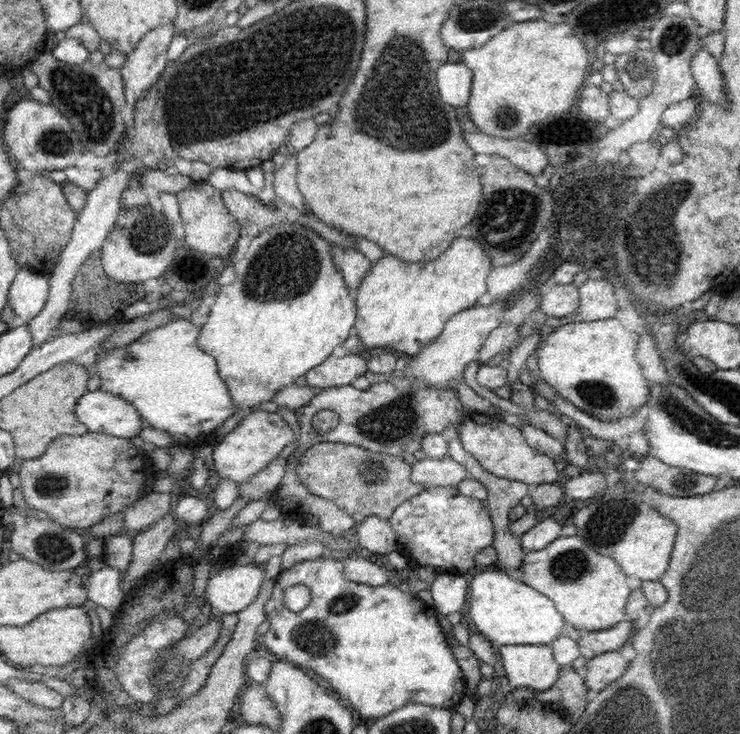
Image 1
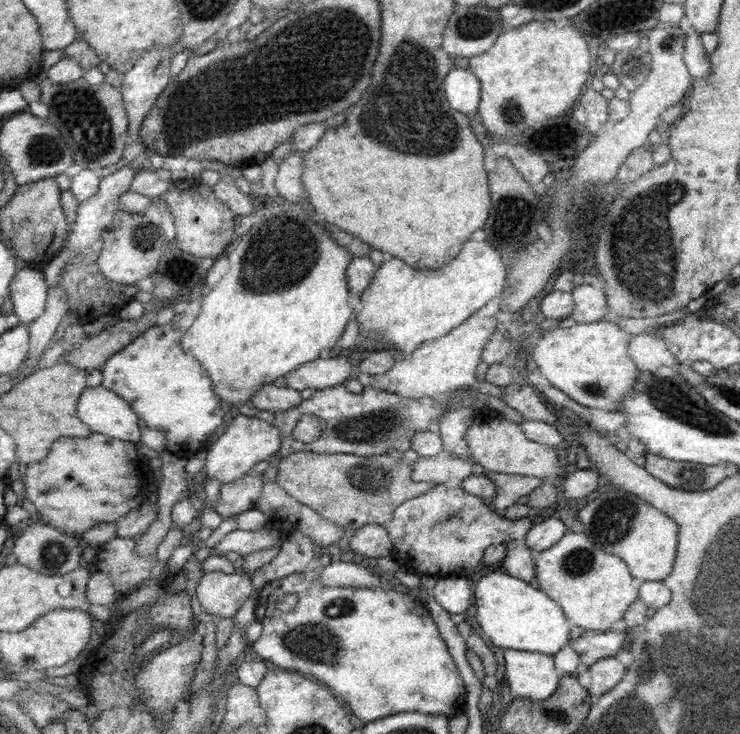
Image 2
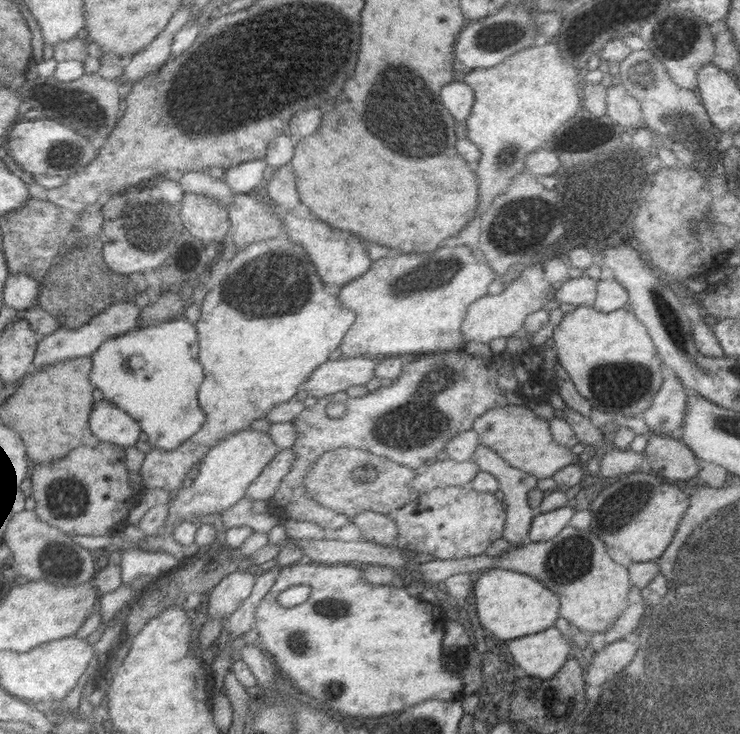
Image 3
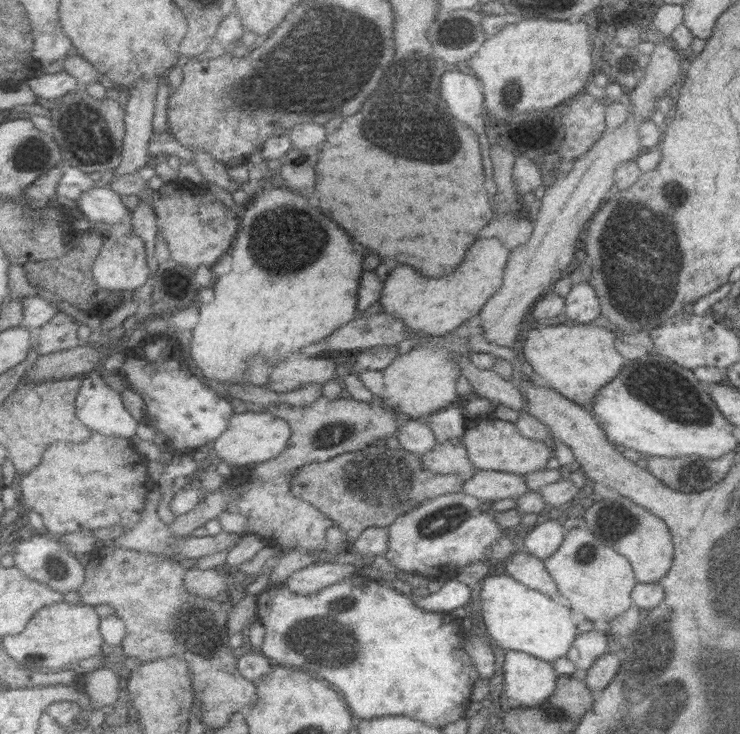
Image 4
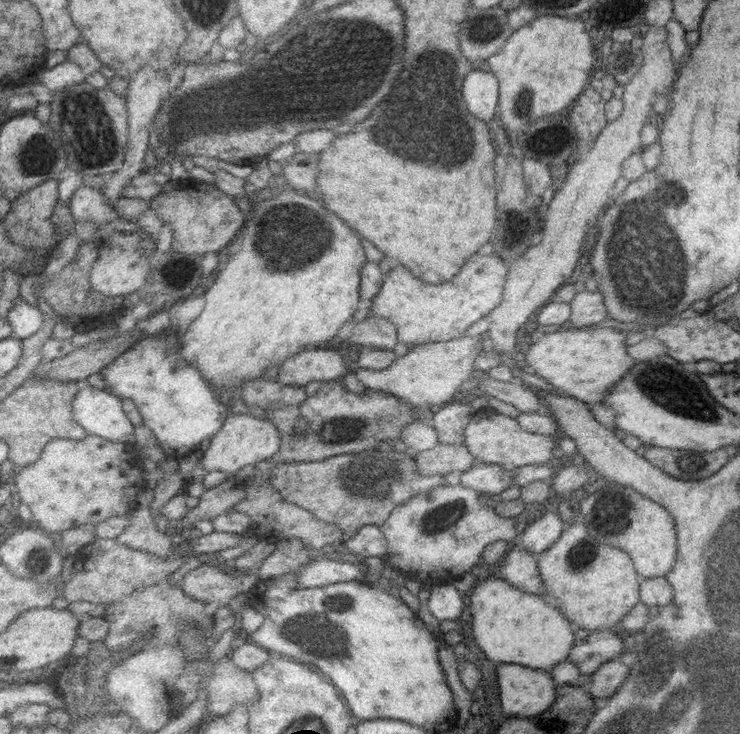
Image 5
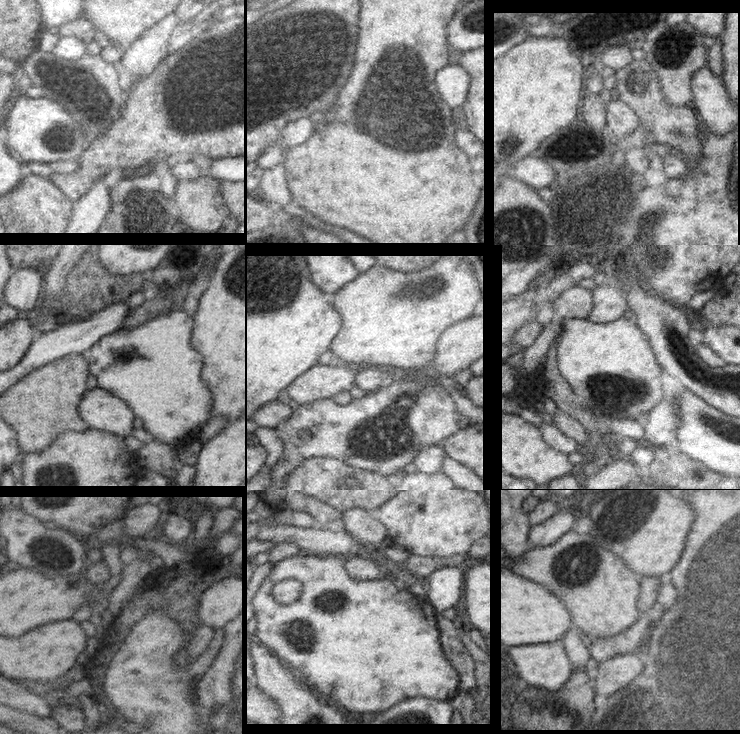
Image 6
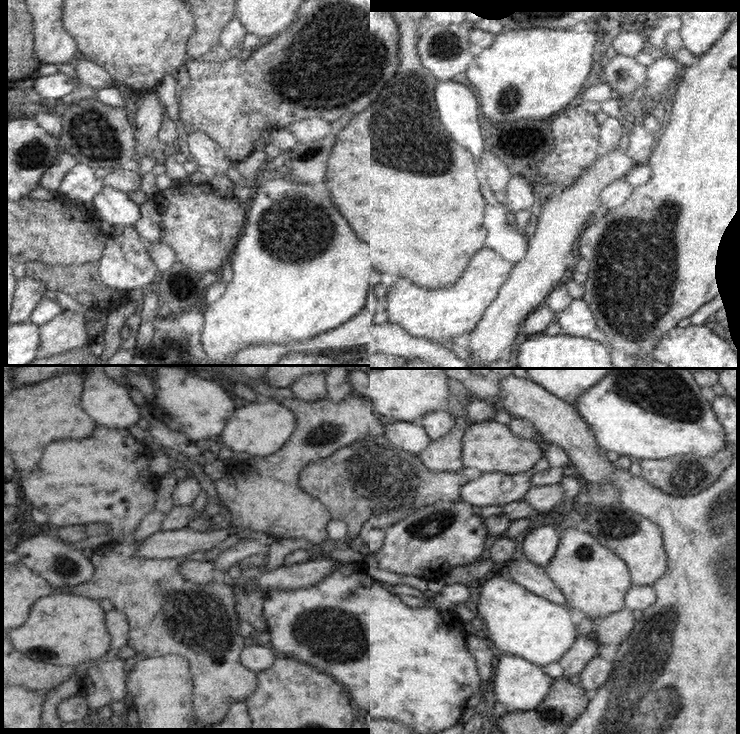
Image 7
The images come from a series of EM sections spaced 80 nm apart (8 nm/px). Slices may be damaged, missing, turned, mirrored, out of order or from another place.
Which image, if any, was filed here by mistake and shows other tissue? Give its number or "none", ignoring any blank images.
none

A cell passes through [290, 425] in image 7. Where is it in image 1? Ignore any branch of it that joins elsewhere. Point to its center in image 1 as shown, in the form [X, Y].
[245, 452]

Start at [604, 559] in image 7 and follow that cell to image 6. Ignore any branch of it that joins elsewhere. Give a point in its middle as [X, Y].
[593, 583]

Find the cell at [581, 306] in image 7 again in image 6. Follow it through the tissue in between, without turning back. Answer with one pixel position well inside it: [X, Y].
[609, 306]

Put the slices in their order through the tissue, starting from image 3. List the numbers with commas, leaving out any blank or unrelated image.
3, 6, 1, 2, 5, 4, 7

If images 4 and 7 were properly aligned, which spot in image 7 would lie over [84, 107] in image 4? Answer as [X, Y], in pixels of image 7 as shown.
[91, 103]

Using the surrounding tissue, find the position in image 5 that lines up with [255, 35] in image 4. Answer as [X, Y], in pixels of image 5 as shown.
[253, 48]

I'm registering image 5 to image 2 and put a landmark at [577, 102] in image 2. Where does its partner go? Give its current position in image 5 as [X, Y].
[580, 100]

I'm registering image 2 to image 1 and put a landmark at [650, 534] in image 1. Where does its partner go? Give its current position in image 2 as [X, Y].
[655, 532]

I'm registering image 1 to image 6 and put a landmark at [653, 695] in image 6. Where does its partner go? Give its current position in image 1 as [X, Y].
[644, 692]

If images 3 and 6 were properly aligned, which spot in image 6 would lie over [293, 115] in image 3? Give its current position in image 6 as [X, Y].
[283, 124]

